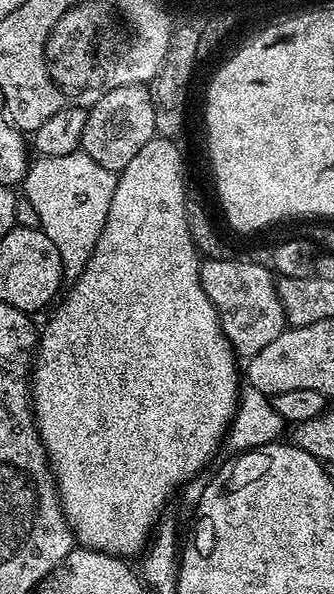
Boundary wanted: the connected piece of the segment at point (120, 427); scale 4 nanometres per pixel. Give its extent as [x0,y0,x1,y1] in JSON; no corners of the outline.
[31,136,241,559]

